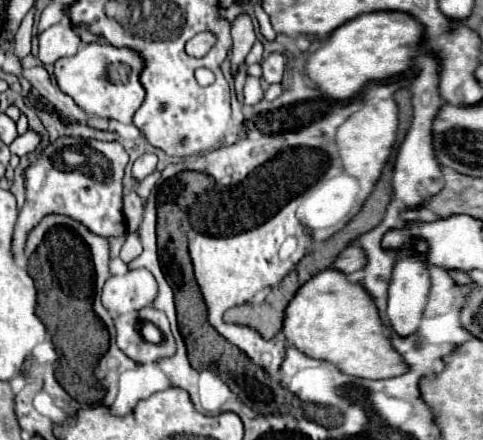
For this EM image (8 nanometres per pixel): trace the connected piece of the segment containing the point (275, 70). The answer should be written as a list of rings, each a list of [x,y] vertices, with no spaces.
[[[271,52],[263,62],[263,80],[273,84],[273,82],[281,82],[283,78],[283,72],[285,72],[285,66],[287,66],[287,58],[279,52]]]

